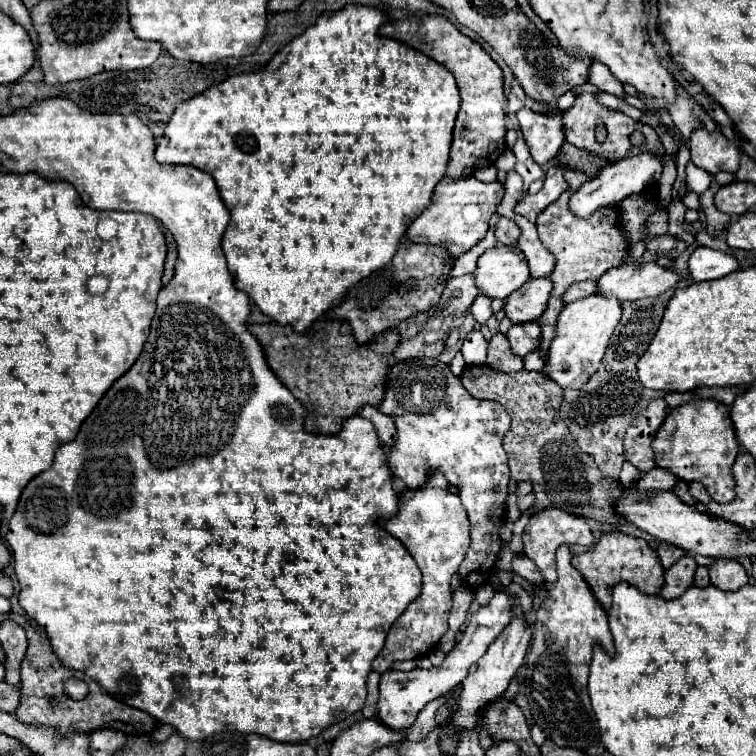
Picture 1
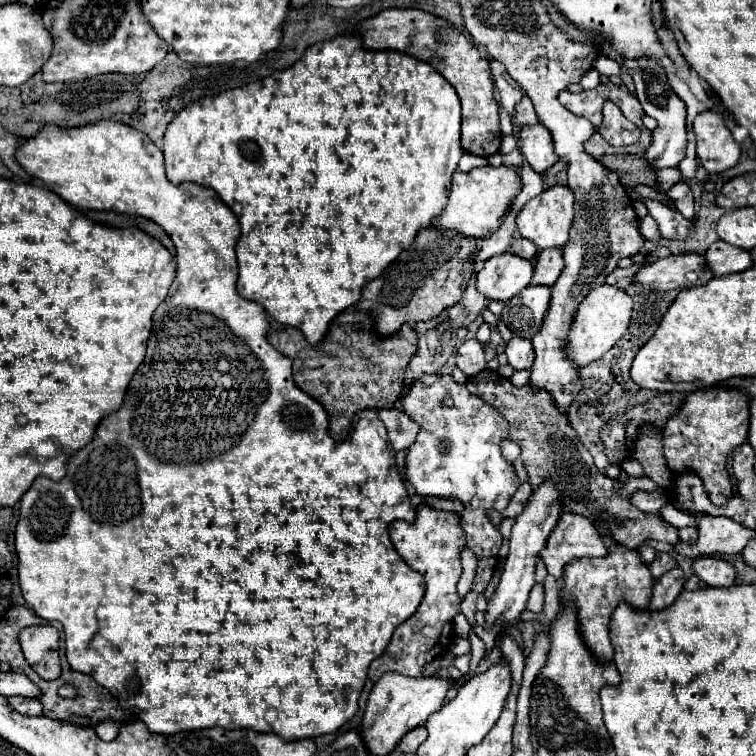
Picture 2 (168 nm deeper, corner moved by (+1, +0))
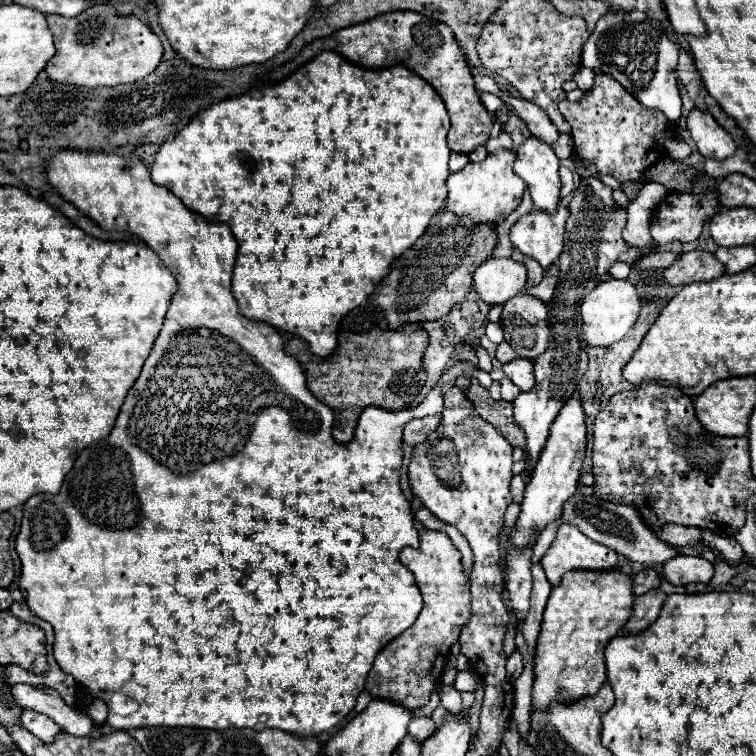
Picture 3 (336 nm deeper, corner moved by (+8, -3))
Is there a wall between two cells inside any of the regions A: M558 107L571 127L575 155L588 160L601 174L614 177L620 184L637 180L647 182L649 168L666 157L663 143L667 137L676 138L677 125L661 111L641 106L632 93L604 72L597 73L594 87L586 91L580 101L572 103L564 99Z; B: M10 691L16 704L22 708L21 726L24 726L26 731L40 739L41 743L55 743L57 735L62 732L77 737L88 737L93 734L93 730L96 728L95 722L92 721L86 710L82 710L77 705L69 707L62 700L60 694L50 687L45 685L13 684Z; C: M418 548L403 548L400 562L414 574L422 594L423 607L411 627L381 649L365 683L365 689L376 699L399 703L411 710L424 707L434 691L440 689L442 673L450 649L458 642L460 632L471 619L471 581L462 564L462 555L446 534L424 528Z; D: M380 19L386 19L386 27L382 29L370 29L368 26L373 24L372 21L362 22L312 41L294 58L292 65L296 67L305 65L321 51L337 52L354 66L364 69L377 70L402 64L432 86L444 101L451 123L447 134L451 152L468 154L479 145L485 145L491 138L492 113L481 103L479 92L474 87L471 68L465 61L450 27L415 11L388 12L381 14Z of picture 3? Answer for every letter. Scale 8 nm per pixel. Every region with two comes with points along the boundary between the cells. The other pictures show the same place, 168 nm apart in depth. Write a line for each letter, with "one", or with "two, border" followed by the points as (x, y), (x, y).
A: one
B: two, border (22, 710), (25, 707), (30, 708), (49, 716), (63, 731)
C: one
D: one

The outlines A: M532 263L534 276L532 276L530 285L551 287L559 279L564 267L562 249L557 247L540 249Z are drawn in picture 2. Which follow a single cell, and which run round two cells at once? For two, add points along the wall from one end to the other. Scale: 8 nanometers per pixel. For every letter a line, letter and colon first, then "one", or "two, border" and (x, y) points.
A: one

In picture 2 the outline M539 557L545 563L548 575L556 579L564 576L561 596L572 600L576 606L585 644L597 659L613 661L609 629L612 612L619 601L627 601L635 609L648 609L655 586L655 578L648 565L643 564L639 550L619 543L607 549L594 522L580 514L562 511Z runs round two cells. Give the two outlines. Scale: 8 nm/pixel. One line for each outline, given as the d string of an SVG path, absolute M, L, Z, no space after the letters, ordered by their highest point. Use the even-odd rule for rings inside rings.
M562 511L539 557L548 575L559 579L570 560L606 556L607 551L594 522L580 514Z
M614 543L606 556L583 557L570 560L564 567L564 583L561 596L572 600L577 608L579 627L588 648L601 661L613 661L614 648L610 639L609 623L619 601L627 601L631 607L648 609L655 578L647 564L643 564L639 550Z

